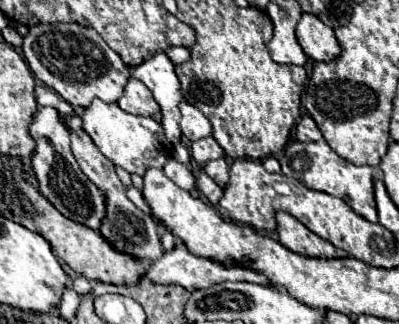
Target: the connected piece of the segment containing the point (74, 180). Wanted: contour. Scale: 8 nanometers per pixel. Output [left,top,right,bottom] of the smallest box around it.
[31,107,105,229]

